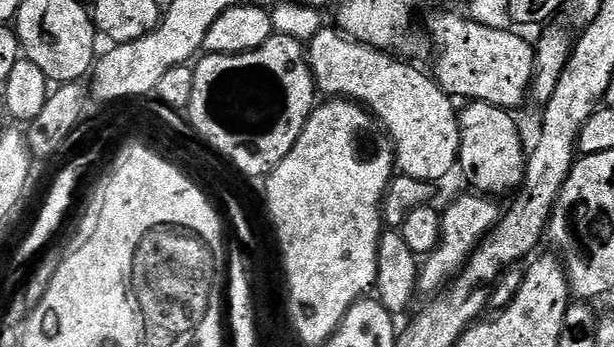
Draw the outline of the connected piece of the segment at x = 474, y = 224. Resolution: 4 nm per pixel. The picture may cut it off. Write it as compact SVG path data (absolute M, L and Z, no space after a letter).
M482 194L470 195L459 197L448 206L446 211L442 211L440 242L432 253L426 255L424 264L421 266L418 278L418 291L420 293L438 293L449 282L453 281L461 273L467 259L477 249L478 243L493 229L494 224L498 222L501 208L498 208L494 203L496 201L492 197Z

